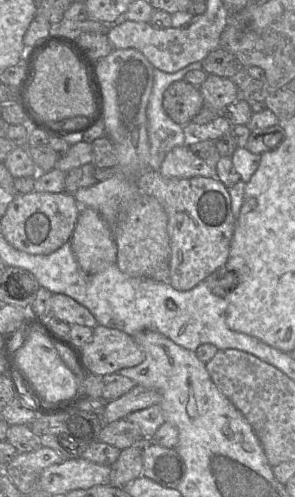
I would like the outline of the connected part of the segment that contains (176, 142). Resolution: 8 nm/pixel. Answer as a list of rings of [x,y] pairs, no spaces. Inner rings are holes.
[[[194,62],[174,73],[154,69],[153,89],[147,107],[147,135],[149,155],[143,160],[143,170],[148,167],[158,171],[165,155],[175,147],[187,146],[183,126],[175,123],[162,107],[163,93],[174,81],[183,80],[186,73],[202,70],[201,62]]]

